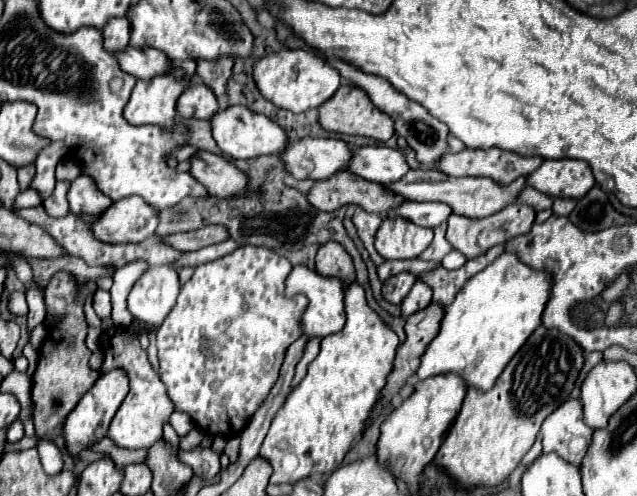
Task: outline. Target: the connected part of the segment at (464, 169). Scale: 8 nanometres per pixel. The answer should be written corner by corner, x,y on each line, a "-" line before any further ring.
491,147
445,153
445,157
437,161
437,169
451,177
489,177
499,185
509,185
511,181
533,173
541,163
541,157
521,157
517,153

